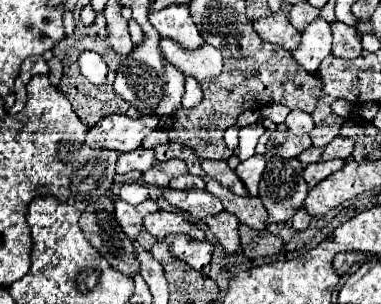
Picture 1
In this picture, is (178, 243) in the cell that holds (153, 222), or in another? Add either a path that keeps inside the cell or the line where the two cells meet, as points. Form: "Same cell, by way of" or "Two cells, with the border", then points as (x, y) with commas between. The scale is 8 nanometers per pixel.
Two cells, with the border (164, 240), (166, 239), (166, 236), (169, 236), (173, 233), (187, 234), (188, 236), (191, 236), (192, 238), (201, 241), (204, 241), (205, 239)

